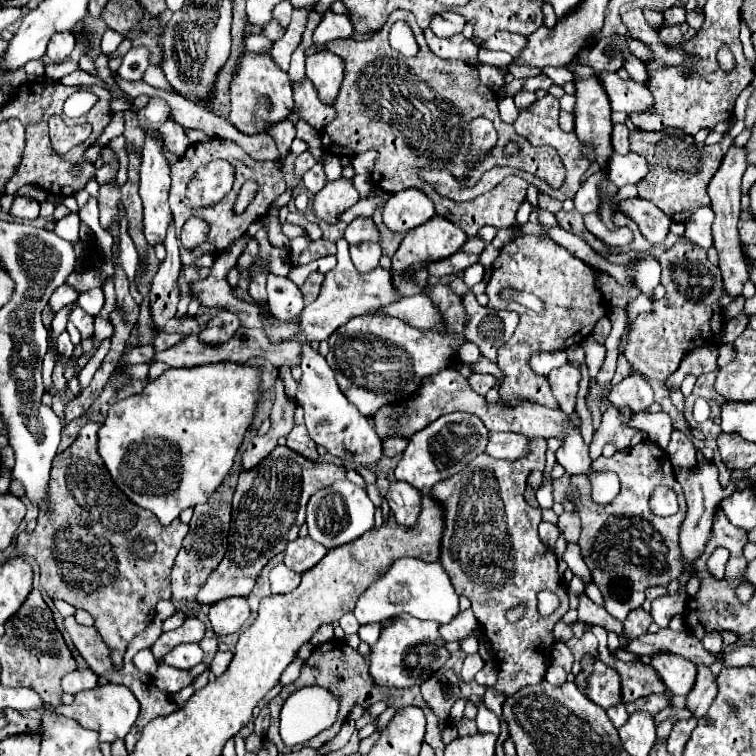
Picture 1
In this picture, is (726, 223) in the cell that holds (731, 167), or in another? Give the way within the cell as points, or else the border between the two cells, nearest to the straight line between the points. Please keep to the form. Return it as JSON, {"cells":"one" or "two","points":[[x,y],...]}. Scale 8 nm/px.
{"cells":"one","points":[[722,198]]}

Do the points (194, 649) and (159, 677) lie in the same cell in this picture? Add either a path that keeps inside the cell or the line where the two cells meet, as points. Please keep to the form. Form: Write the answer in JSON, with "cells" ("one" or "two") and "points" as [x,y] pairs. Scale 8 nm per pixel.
{"cells":"two","points":[[162,663],[166,664],[167,666],[176,669],[181,669],[184,671],[193,669],[194,667],[196,667],[196,665],[203,663]]}

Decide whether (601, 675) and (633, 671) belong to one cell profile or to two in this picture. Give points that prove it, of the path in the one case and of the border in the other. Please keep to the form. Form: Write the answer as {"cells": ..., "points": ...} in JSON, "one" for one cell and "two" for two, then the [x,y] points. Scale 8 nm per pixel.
{"cells":"two","points":[[599,658],[608,667],[611,667],[613,670],[616,670],[619,673],[621,685],[620,691],[623,703]]}

